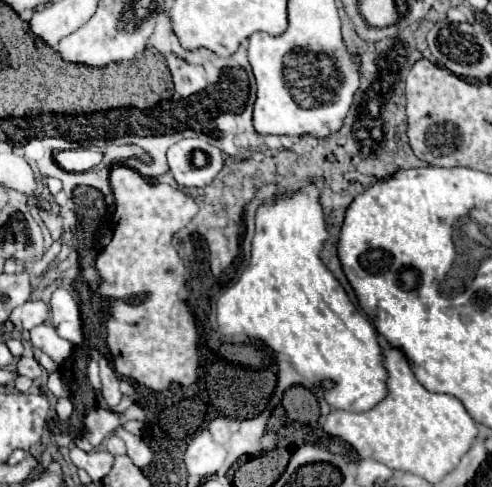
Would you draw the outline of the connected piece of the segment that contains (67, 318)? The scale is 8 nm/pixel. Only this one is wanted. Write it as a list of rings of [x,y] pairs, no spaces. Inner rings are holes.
[[[58,287],[50,301],[52,311],[52,327],[58,331],[58,335],[70,343],[82,343],[82,325],[80,325],[80,313],[78,303],[74,301],[72,293]]]

